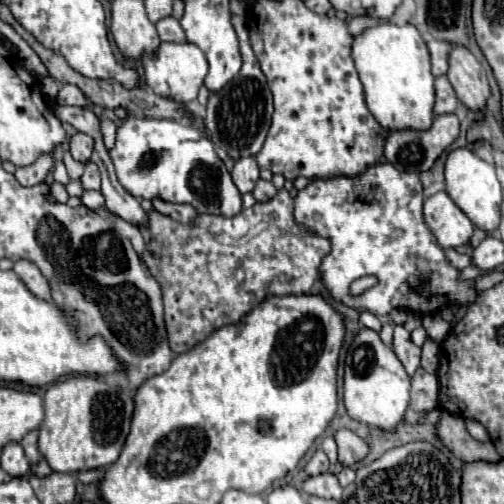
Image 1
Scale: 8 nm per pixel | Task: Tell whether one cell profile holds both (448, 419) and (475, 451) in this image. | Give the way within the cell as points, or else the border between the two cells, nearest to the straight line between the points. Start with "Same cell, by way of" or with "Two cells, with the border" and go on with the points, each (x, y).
Same cell, by way of (455, 440)

